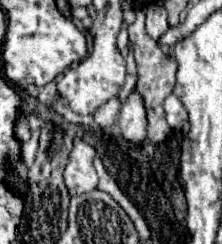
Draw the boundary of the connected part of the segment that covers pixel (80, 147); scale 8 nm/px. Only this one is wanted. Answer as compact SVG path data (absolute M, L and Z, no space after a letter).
M74 140L70 162L64 168L64 180L72 196L90 192L98 186L96 168L92 164L95 156L96 152L92 146L83 140Z

